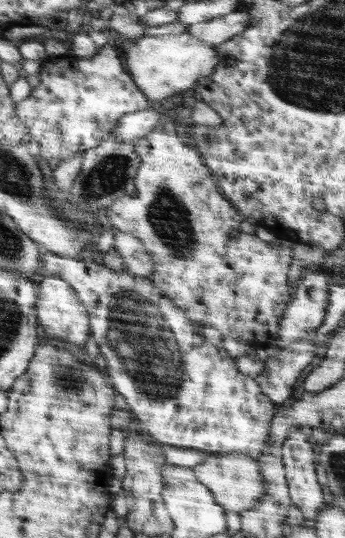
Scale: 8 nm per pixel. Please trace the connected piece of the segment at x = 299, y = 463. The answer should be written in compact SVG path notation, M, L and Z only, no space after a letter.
M292 430L288 438L284 439L280 457L285 467L285 479L292 504L302 510L306 519L315 520L326 503L322 487L317 481L313 449L307 436L305 430Z

